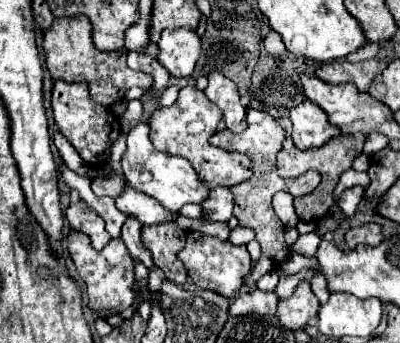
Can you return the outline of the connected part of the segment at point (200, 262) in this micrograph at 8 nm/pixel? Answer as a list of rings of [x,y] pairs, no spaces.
[[[197,231],[187,233],[187,243],[179,251],[179,259],[183,261],[189,277],[195,281],[197,287],[217,291],[229,299],[237,295],[245,277],[249,277],[253,269],[253,263],[251,263],[251,257],[245,245],[233,245],[231,241],[219,241]]]

